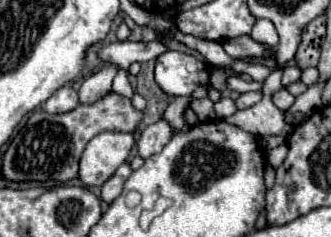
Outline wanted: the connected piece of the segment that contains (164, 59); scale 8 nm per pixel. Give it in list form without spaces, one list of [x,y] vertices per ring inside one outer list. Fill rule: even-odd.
[[[164,52],[156,58],[154,78],[158,86],[170,96],[190,96],[192,90],[208,82],[206,62],[184,54],[184,52]]]

